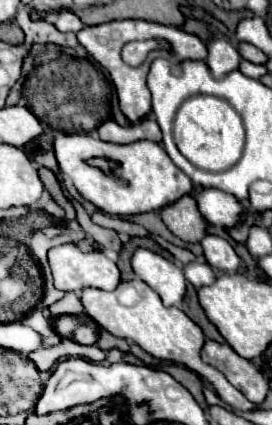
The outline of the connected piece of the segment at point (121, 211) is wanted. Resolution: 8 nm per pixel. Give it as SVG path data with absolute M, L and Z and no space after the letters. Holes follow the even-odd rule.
M58 133L54 139L54 151L60 171L72 179L80 195L108 215L128 217L138 213L160 211L192 191L192 181L172 163L164 147L158 143L142 141L130 145L116 145L106 143L96 135L88 133ZM90 157L108 157L120 161L122 167L118 167L116 175L106 175L100 169L90 167L86 163L86 159ZM118 179L126 179L128 185L120 185Z

